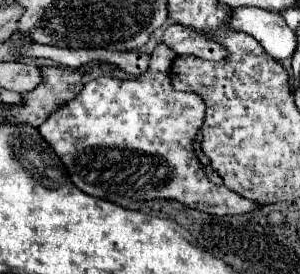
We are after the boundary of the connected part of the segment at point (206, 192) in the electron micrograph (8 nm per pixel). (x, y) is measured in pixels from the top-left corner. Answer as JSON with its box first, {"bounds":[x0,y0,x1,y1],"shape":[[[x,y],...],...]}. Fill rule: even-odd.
{"bounds":[39,73,257,215],"shape":[[[143,73],[139,79],[113,79],[97,77],[83,85],[81,93],[59,107],[41,127],[39,133],[53,151],[59,155],[71,181],[87,195],[107,199],[121,207],[129,207],[147,199],[173,199],[191,209],[199,209],[211,215],[235,215],[257,209],[253,201],[229,191],[225,185],[215,185],[203,173],[197,157],[193,155],[193,137],[205,117],[205,103],[195,93],[175,91],[165,73]]]}

